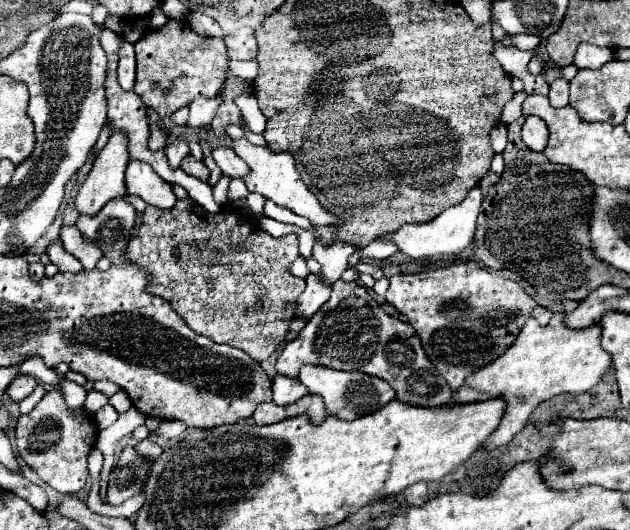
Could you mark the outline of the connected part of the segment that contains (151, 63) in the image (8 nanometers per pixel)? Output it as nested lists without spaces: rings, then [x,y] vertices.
[[[170,19],[160,31],[146,31],[134,49],[138,63],[134,93],[160,117],[170,117],[170,113],[190,105],[200,95],[216,97],[222,91],[230,63],[224,41],[196,35],[186,21]]]

